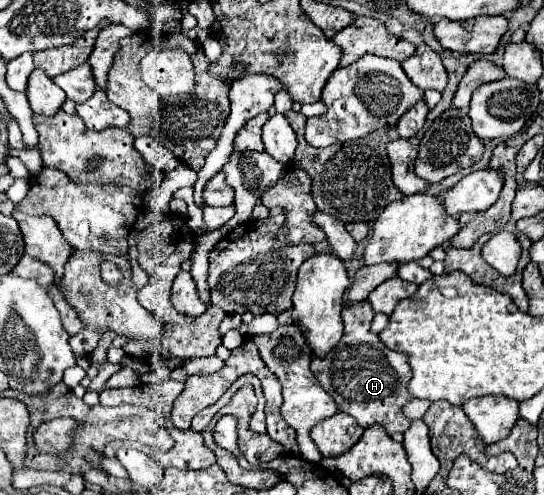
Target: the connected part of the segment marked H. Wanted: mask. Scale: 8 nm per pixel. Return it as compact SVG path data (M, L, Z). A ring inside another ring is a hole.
M368 301L346 305L342 309L344 335L340 343L326 355L312 359L312 373L318 377L326 393L336 401L338 411L348 413L360 427L382 425L388 435L406 433L410 419L404 415L404 405L414 397L408 393L408 381L412 377L410 357L400 351L388 349L378 335L370 331L374 311Z

